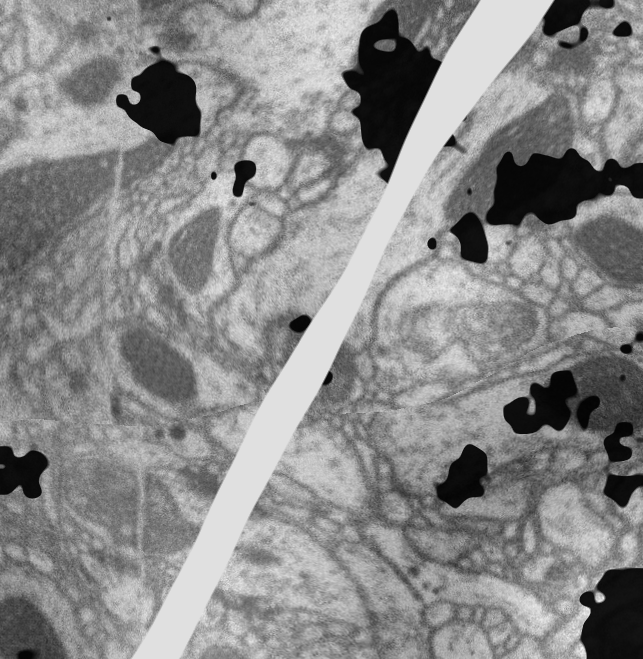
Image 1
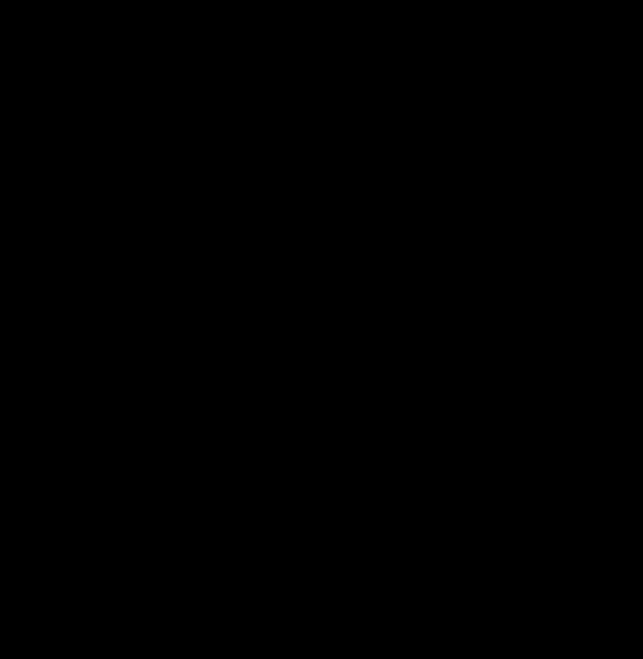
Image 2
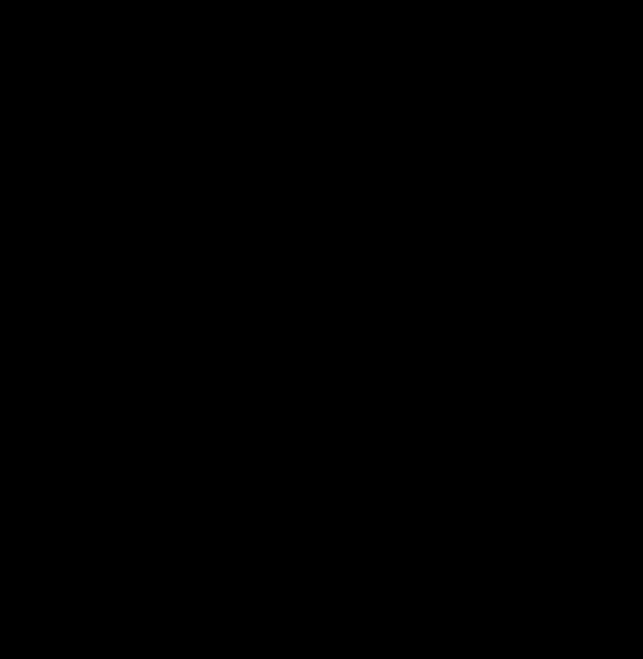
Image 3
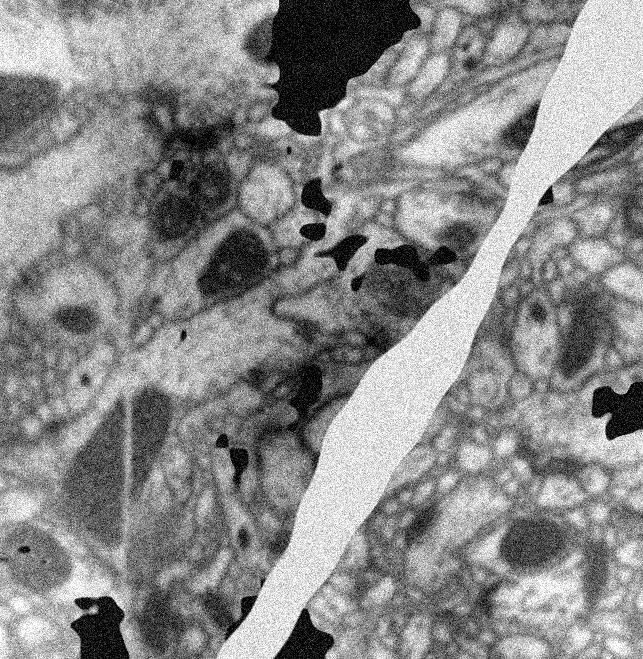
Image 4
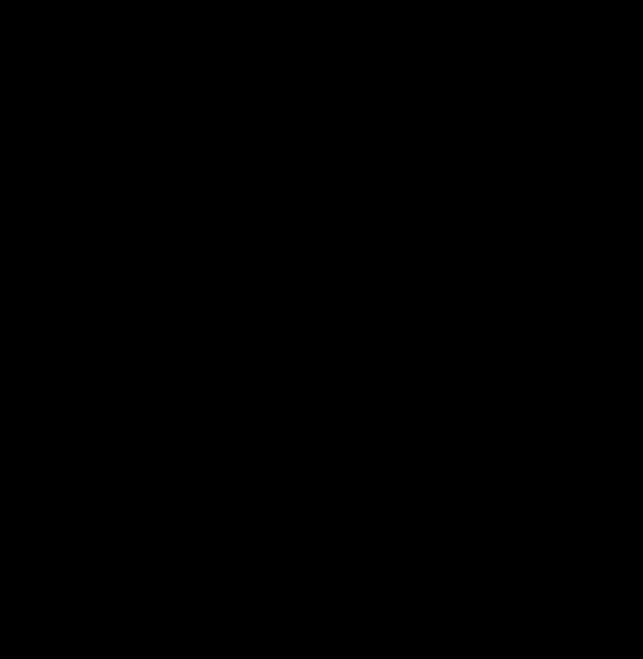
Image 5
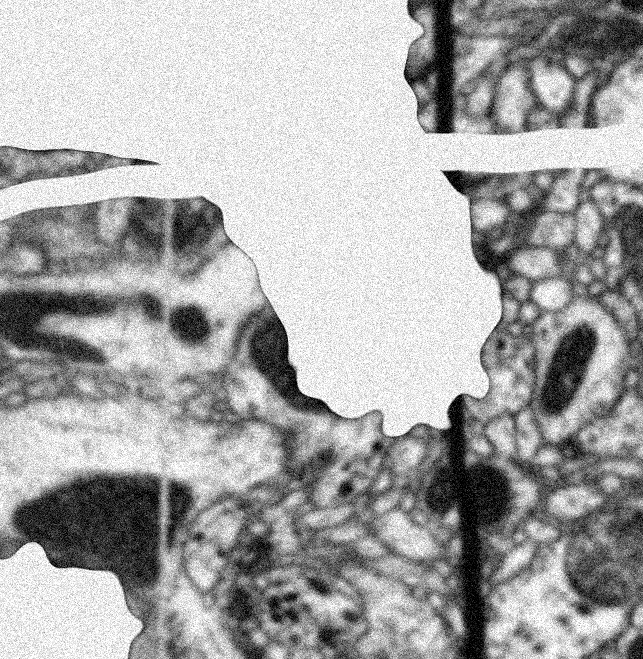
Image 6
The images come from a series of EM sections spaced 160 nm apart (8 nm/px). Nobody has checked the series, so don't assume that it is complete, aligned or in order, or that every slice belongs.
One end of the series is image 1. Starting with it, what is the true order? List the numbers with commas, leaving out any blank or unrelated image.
1, 4, 6

